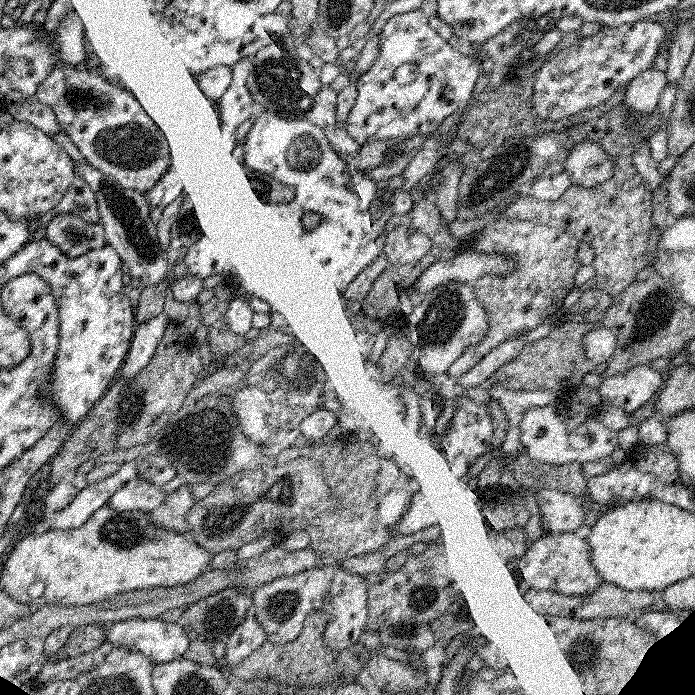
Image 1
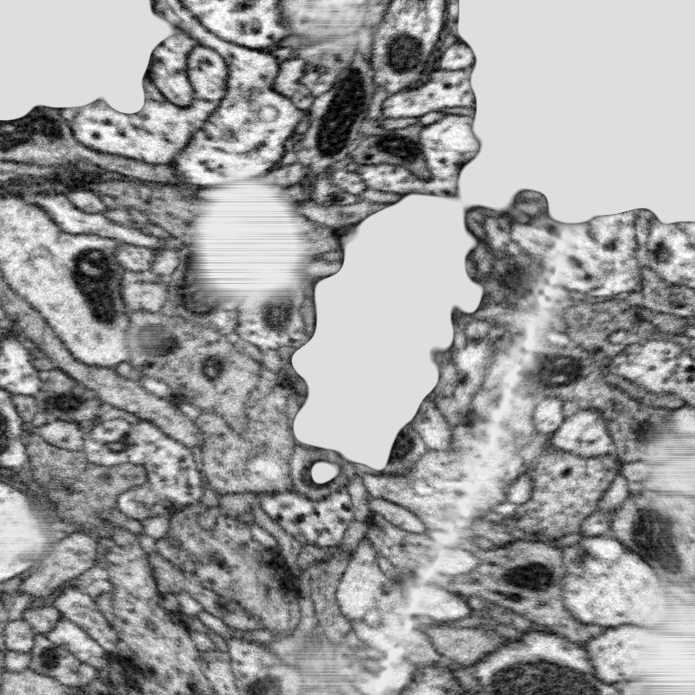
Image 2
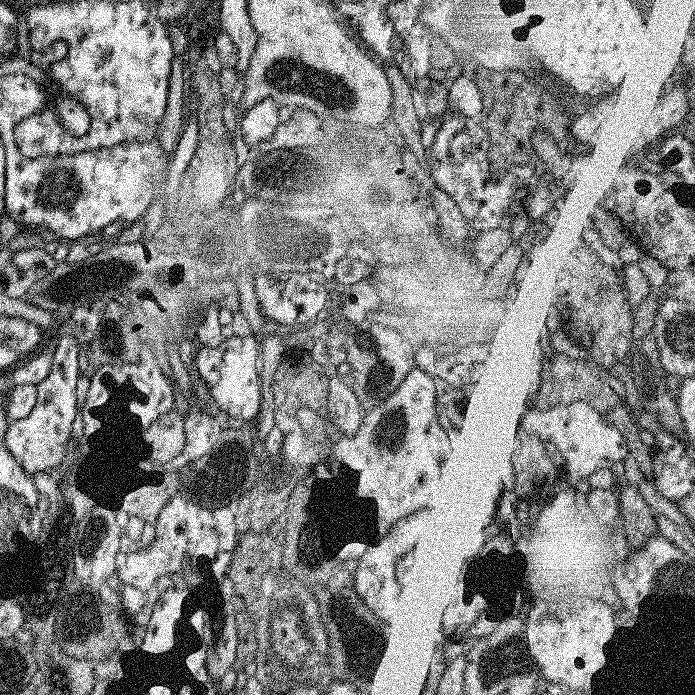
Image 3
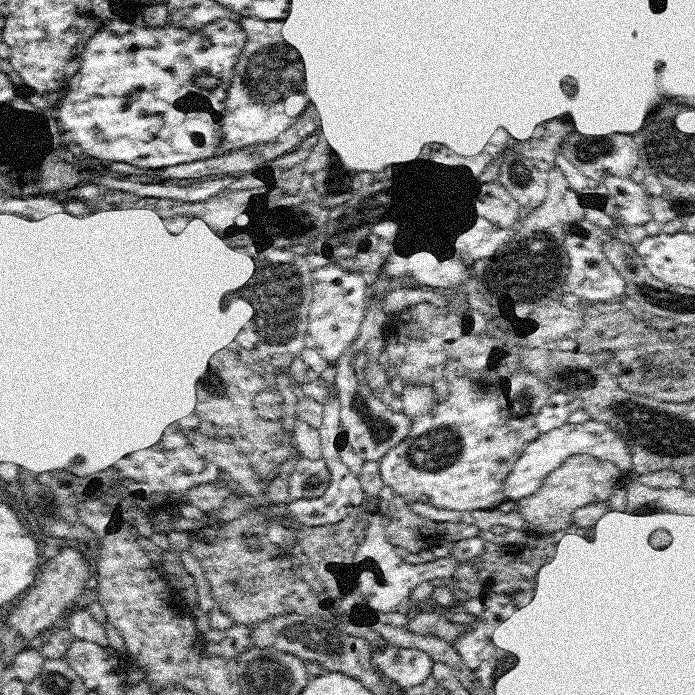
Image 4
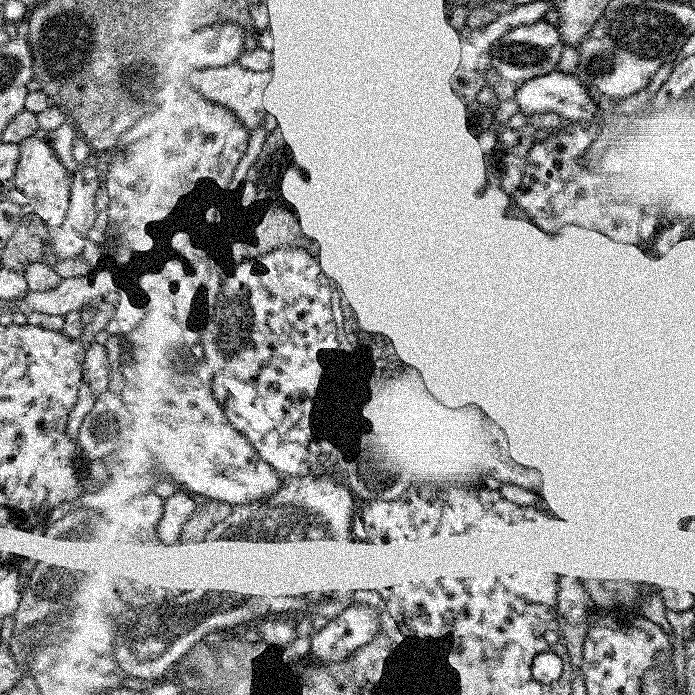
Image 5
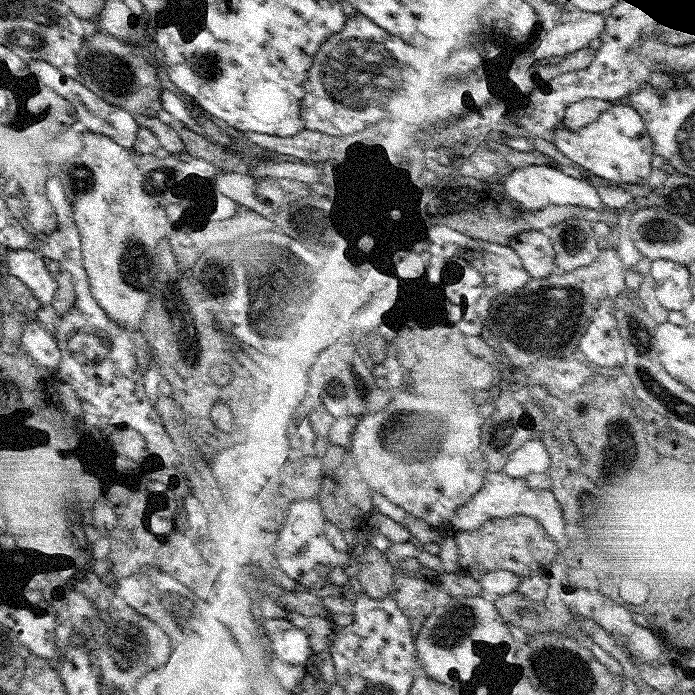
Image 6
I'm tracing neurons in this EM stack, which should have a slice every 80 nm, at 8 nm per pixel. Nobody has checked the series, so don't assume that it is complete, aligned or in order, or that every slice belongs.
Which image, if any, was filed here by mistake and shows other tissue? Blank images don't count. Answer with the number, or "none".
5

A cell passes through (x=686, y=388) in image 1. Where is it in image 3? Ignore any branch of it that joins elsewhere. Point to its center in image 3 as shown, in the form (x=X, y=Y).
(x=639, y=522)

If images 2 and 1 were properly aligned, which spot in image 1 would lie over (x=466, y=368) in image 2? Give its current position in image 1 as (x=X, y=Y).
(x=425, y=225)

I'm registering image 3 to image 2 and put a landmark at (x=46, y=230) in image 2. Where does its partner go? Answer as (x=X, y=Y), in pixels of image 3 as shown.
(x=260, y=21)

